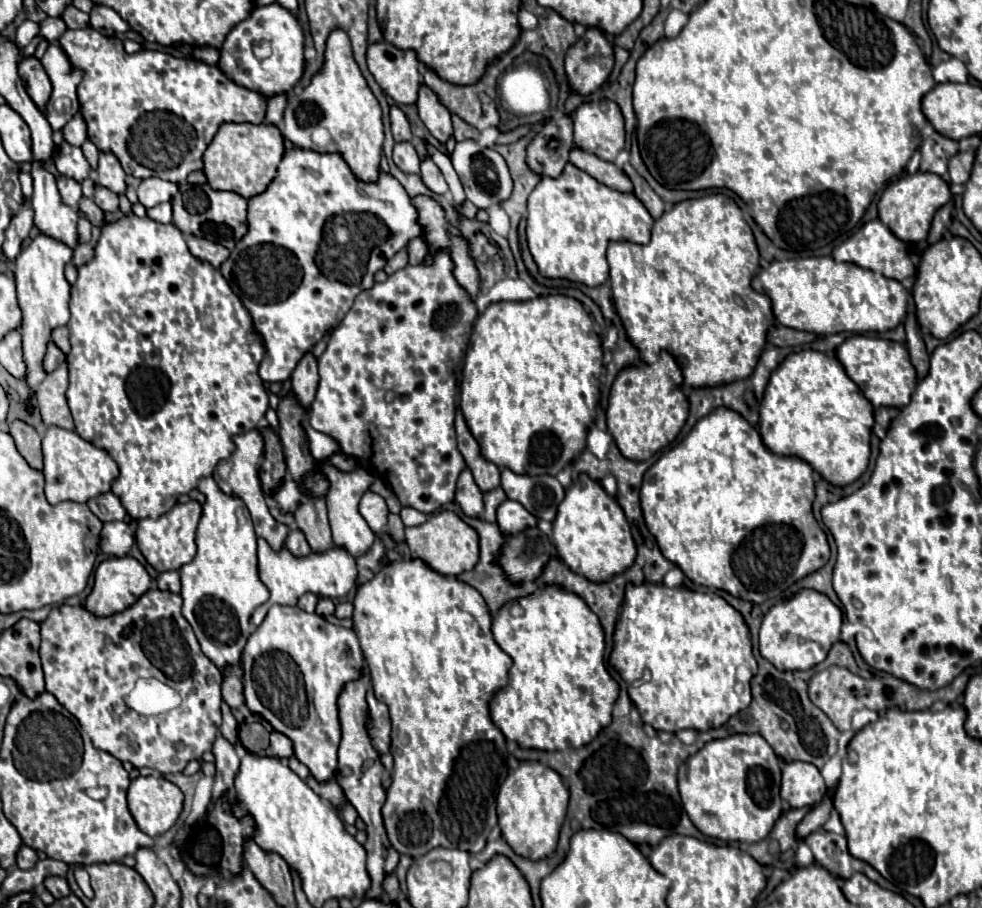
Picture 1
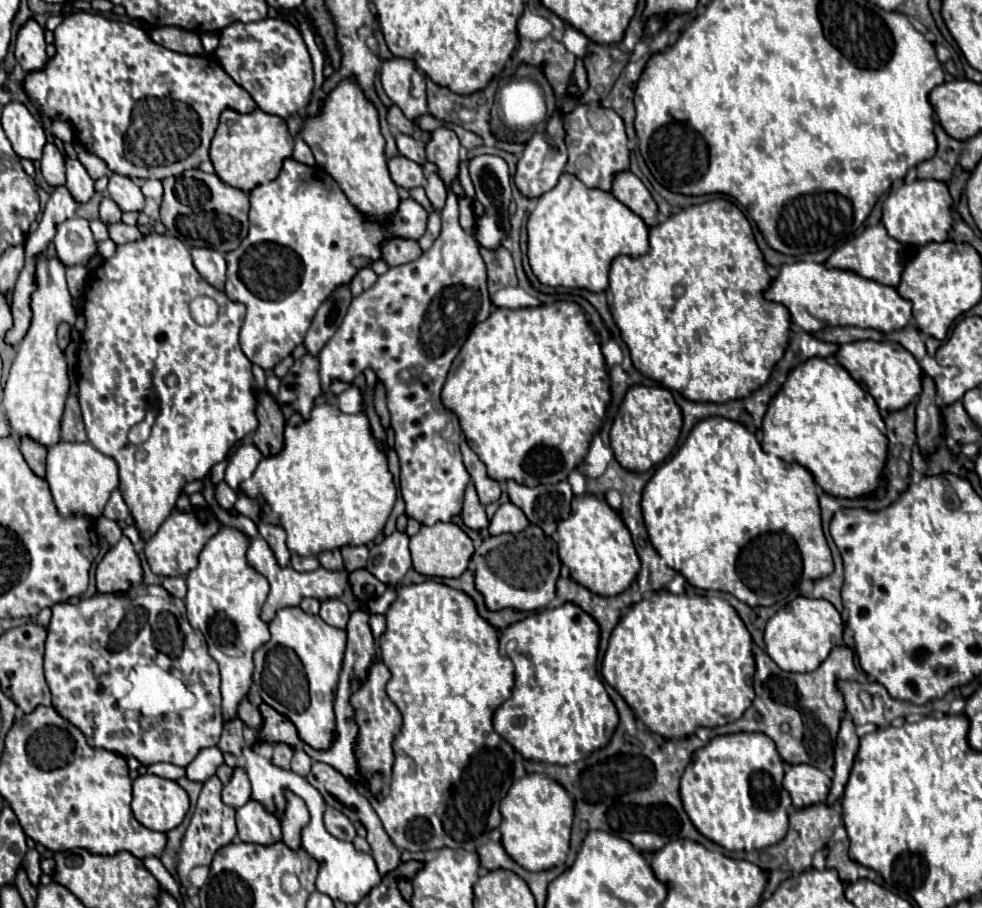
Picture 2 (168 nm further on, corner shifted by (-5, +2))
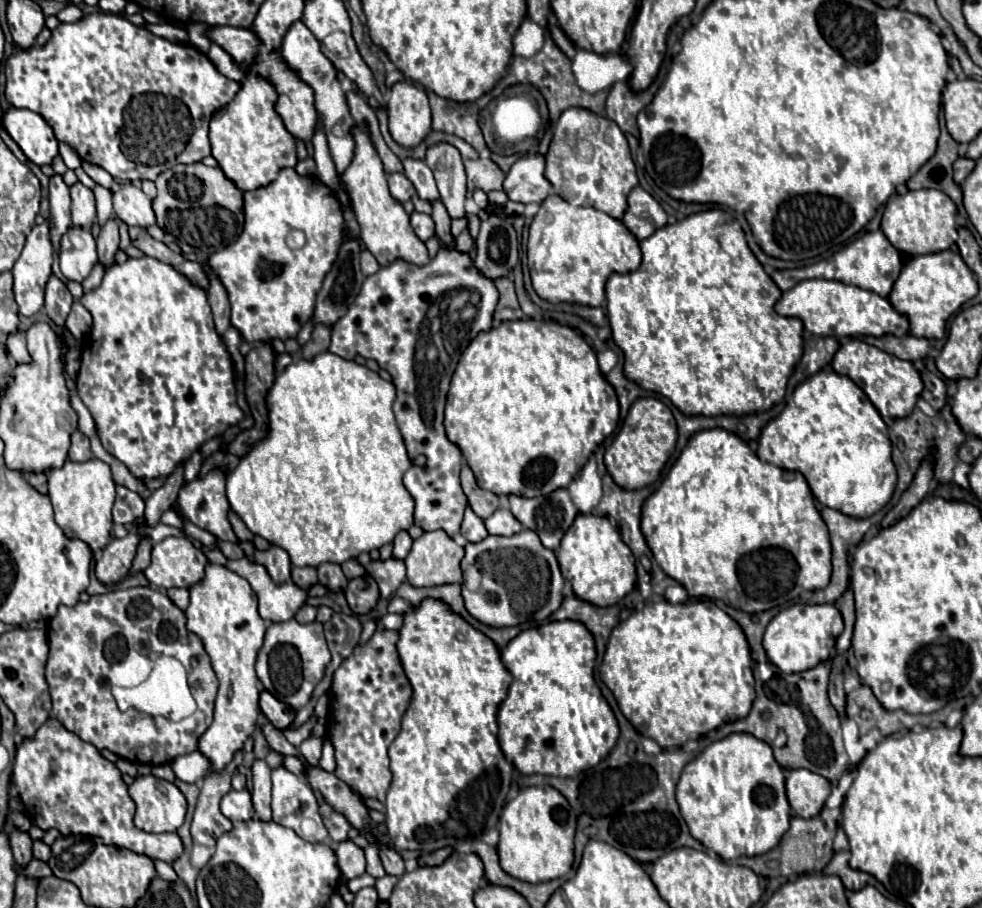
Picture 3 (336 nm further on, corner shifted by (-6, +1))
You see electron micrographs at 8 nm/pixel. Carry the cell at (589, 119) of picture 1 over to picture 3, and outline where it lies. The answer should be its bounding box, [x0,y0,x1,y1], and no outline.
[546,107,638,219]

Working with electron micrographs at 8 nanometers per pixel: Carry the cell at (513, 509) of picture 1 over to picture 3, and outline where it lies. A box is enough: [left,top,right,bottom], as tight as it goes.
[486,509,524,535]

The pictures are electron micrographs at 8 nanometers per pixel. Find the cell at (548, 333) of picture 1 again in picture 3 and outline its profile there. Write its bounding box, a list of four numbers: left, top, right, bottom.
[444,319,618,497]

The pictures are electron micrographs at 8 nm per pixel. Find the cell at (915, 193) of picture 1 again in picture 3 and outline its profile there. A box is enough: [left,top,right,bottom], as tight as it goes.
[882,189,958,255]

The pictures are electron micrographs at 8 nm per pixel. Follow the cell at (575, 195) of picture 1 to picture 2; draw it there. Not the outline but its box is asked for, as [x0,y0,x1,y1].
[527,174,649,292]

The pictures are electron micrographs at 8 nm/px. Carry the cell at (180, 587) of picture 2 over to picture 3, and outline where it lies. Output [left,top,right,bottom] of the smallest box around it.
[166,587,188,609]

